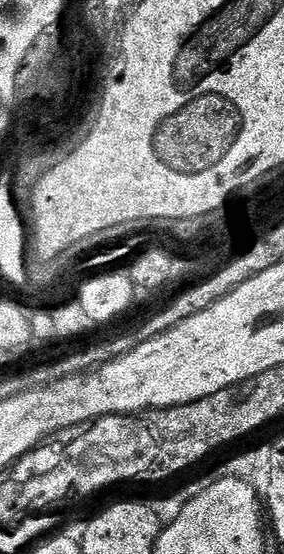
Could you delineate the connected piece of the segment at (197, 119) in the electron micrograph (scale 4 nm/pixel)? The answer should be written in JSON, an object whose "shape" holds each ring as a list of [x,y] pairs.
{"shape":[[[227,92],[188,94],[184,103],[174,108],[174,112],[159,118],[154,131],[150,132],[152,162],[162,164],[176,177],[206,176],[206,172],[214,172],[214,168],[218,168],[218,164],[230,156],[242,132],[246,132],[244,107]]]}

